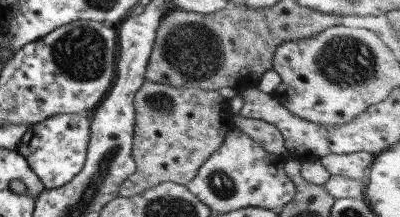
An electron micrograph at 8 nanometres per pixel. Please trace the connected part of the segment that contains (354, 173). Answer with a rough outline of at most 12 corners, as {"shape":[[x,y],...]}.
{"shape":[[366,152],[319,159],[330,175],[363,182],[375,155]]}

